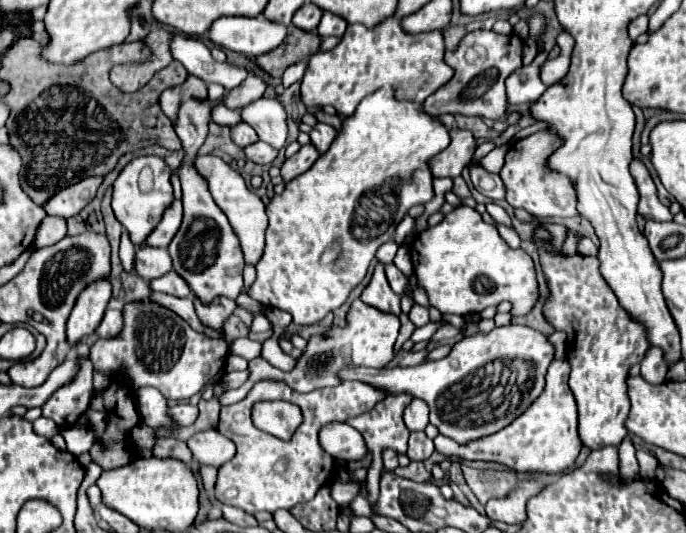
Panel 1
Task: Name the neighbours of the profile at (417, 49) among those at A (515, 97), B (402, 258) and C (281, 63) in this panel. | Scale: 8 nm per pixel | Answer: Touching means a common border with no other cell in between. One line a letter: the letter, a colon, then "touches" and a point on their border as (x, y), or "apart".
A: apart
B: apart
C: touches (312, 55)

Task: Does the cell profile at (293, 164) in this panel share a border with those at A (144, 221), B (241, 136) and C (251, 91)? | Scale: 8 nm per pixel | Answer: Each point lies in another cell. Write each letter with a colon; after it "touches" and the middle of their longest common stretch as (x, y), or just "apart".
A: apart
B: apart
C: apart

